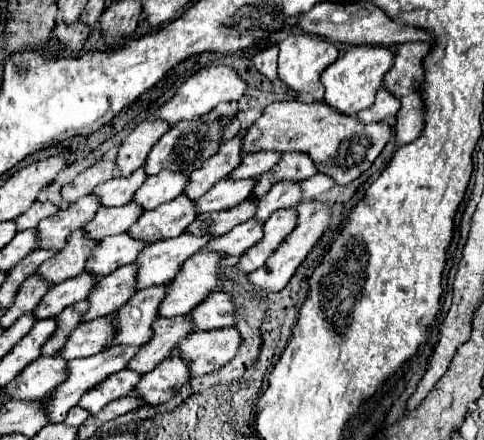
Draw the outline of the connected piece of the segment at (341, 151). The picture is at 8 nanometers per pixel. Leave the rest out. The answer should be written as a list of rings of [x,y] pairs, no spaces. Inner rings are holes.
[[[273,102],[263,114],[247,128],[243,136],[243,154],[273,150],[273,152],[303,152],[311,156],[317,172],[335,180],[335,184],[349,184],[359,178],[381,154],[391,138],[387,124],[361,124],[355,116],[343,116],[329,108],[325,102]]]

